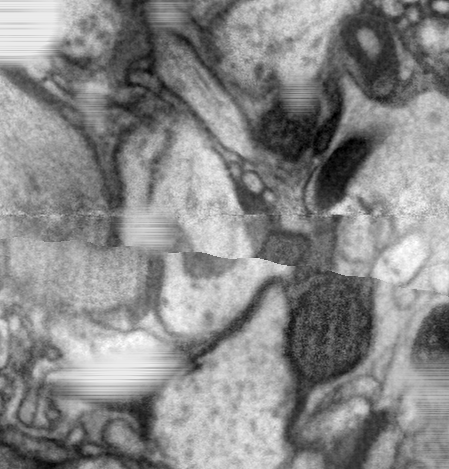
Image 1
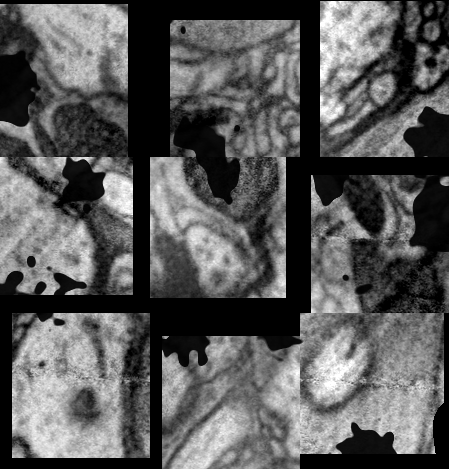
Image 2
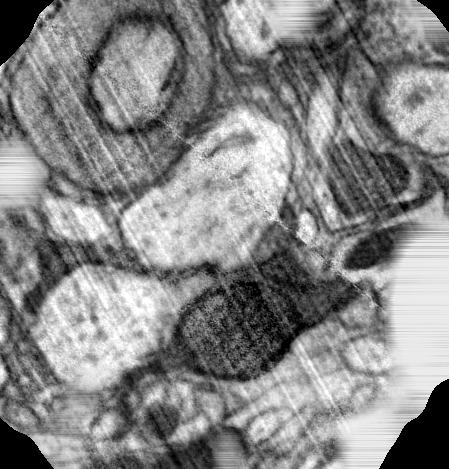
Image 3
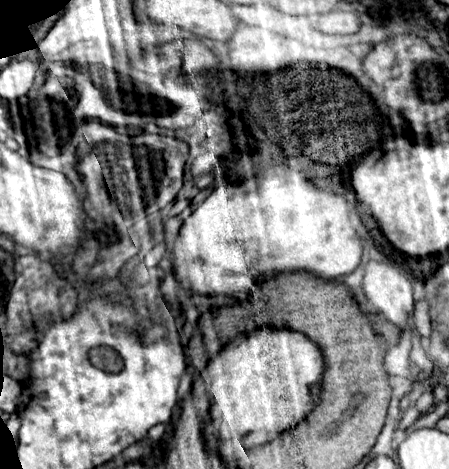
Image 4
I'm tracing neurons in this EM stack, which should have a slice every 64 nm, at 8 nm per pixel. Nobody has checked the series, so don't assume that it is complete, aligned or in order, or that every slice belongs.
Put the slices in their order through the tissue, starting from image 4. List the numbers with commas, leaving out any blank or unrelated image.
4, 3, 2, 1

